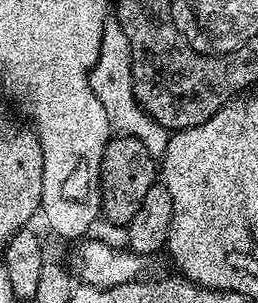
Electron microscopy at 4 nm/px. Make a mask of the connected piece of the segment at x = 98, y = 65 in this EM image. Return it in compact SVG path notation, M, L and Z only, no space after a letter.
M115 18L105 21L103 42L101 43L99 58L95 62L93 72L96 73L95 79L92 81L93 92L103 102L105 108L115 110L109 118L110 129L114 133L123 136L139 138L139 142L143 142L143 146L147 146L147 150L151 150L154 158L164 156L167 150L167 142L171 135L170 129L164 128L159 122L155 122L155 118L151 118L141 107L128 108L128 104L131 104L128 95L125 95L126 97L117 97L120 92L128 93L130 91L133 63L131 62L131 46L127 42L127 34L123 34L121 24Z

